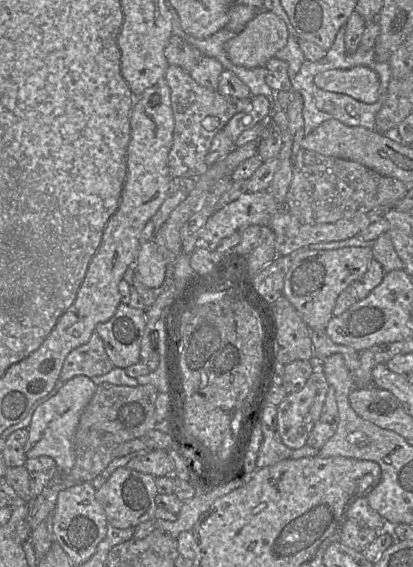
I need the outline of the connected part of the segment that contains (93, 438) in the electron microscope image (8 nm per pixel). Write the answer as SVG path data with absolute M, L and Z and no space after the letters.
M103 382L97 385L90 402L80 416L74 435L75 464L69 471L59 471L56 479L75 479L91 482L113 460L116 446L138 439L154 429L157 389L151 385L126 386Z

